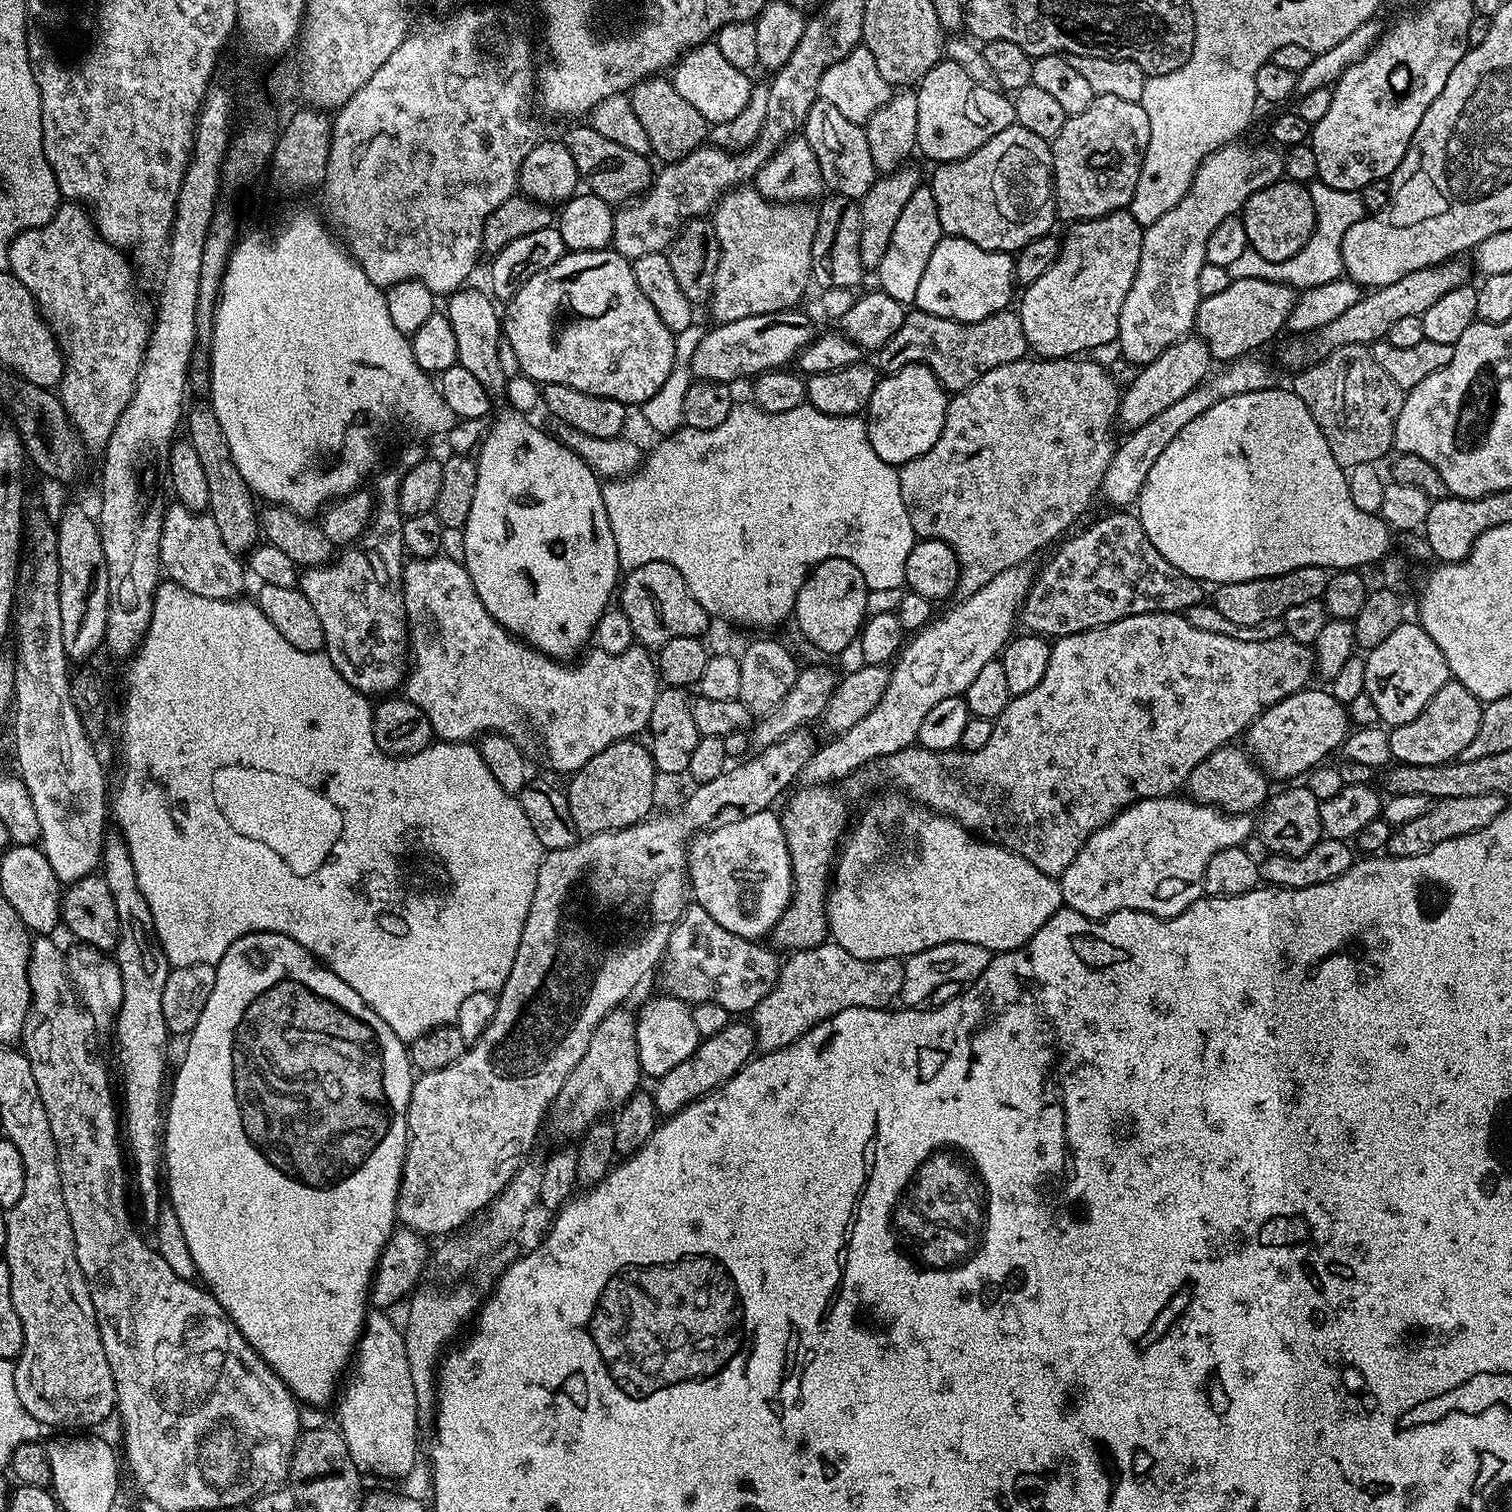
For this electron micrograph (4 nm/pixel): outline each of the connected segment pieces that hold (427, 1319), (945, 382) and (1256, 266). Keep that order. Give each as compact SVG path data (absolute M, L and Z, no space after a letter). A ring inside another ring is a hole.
M466 1286L442 1294L422 1290L409 1299L406 1324L403 1323L402 1331L419 1411L431 1411L435 1405L435 1373L437 1360L446 1346L444 1344L448 1343L467 1321L469 1323L473 1319L479 1305L480 1297L478 1298L477 1294Z
M912 310L905 315L904 325L898 334L894 334L894 338L890 338L890 342L886 342L883 351L888 354L924 352L922 363L940 379L940 385L945 390L955 394L965 392L973 382L982 378L982 374L994 370L994 366L1025 359L1030 349L1019 315L1012 310L995 312L993 316L969 324L959 324L957 320Z
M1317 179L1307 185L1307 190L1314 202L1316 228L1312 232L1312 237L1306 242L1306 246L1302 246L1302 250L1298 250L1294 258L1283 260L1281 264L1270 262L1262 258L1262 254L1251 250L1243 252L1235 262L1230 262L1228 267L1228 273L1232 275L1233 280L1262 278L1273 280L1276 284L1290 284L1297 290L1303 290L1331 280L1339 280L1345 275L1342 262L1342 238L1346 238L1346 230L1350 230L1354 222L1363 220L1366 215L1360 193L1334 190Z

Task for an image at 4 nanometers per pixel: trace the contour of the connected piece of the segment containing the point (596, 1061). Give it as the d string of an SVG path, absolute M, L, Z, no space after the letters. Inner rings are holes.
M618 1007L606 1014L606 1018L602 1018L602 1022L592 1032L586 1054L582 1054L582 1062L574 1066L570 1078L566 1078L562 1090L558 1090L550 1109L550 1124L552 1120L552 1128L558 1135L573 1138L583 1136L590 1125L607 1117L641 1087L642 1073L636 1049L636 1019L633 1013L624 1011L623 1007Z

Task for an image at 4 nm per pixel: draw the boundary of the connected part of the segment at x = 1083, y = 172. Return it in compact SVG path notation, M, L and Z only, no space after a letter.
M1114 94L1093 95L1090 106L1070 116L1050 142L1057 217L1079 222L1127 209L1138 186L1138 174L1142 174L1149 142L1150 118L1146 118L1140 103L1114 98Z

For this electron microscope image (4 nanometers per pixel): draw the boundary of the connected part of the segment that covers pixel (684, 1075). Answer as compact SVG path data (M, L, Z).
M736 1018L727 1024L718 1034L705 1036L699 1046L686 1058L686 1062L678 1062L674 1070L670 1070L665 1076L655 1081L654 1095L656 1097L656 1111L660 1114L671 1114L680 1111L685 1104L693 1104L702 1096L725 1084L731 1076L744 1069L745 1064L753 1059L757 1051L756 1032L751 1023Z

